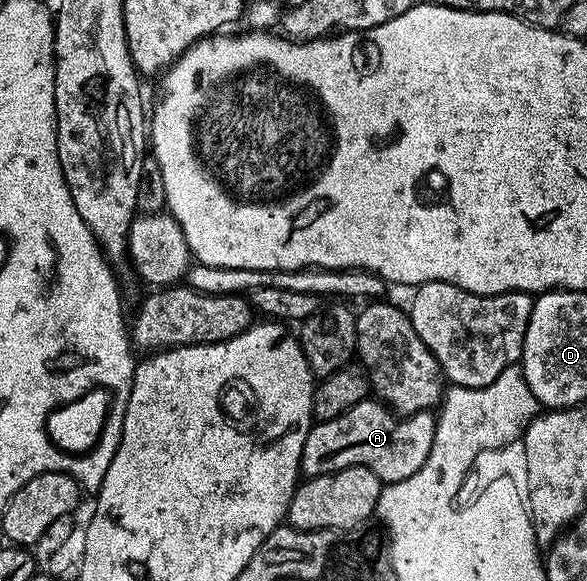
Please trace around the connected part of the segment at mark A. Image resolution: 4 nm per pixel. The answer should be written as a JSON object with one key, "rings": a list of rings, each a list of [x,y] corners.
{"rings":[[[365,399],[337,418],[312,423],[301,450],[299,471],[310,478],[363,464],[384,484],[401,482],[401,478],[409,478],[409,474],[417,474],[425,466],[433,446],[435,422],[430,411],[400,418],[378,399]]]}

